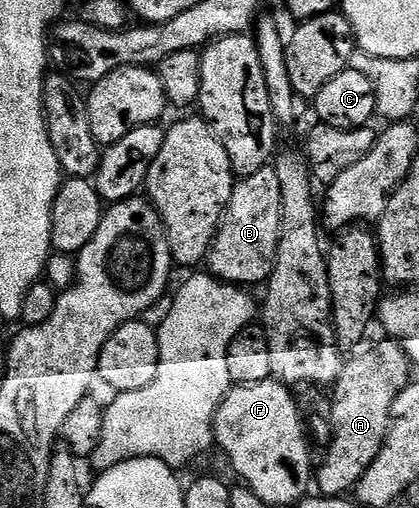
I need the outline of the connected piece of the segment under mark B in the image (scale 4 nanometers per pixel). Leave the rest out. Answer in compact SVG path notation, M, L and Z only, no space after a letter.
M267 164L255 174L245 175L235 185L232 200L222 213L218 235L206 254L205 269L213 277L242 288L265 283L274 266L280 232L280 180L273 165Z

